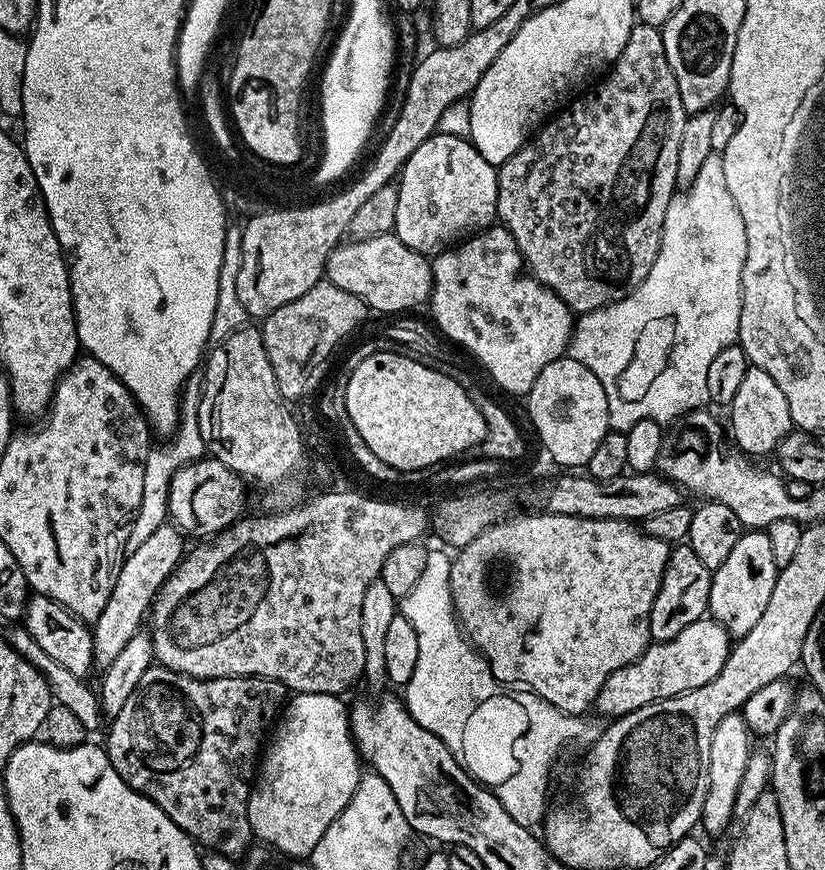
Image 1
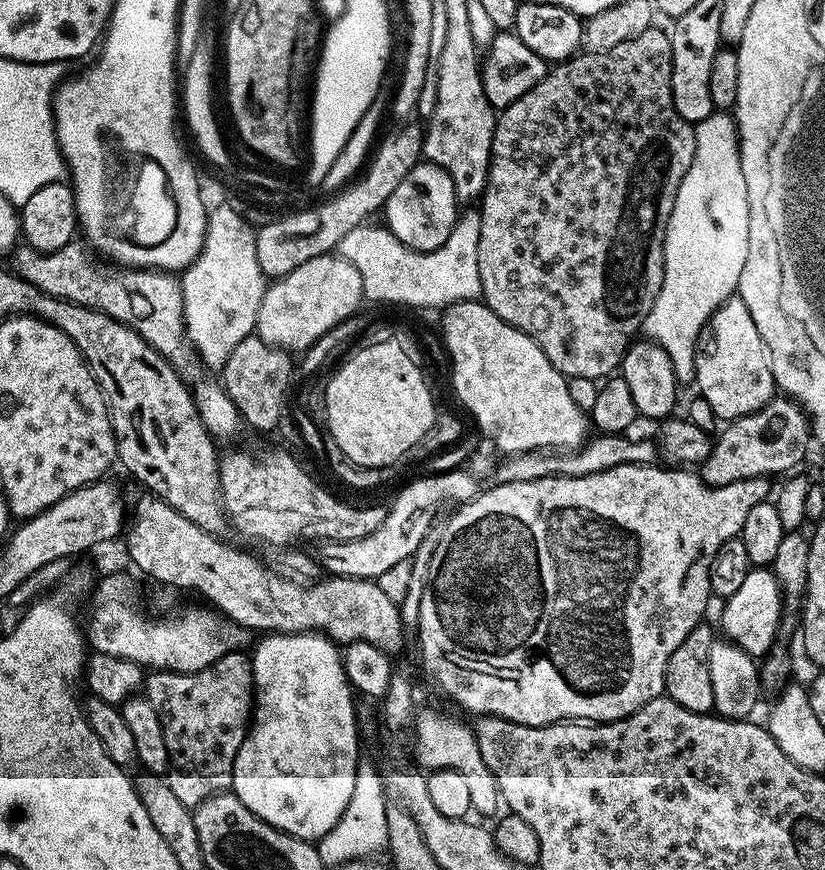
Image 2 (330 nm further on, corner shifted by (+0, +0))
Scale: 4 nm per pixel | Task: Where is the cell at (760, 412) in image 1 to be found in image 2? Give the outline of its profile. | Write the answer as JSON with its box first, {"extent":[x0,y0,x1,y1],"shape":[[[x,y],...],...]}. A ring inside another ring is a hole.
{"extent":[694,298,777,422],"shape":[[[738,298],[730,299],[718,308],[709,320],[696,353],[694,384],[700,387],[699,395],[706,402],[710,402],[710,408],[720,422],[731,422],[746,414],[754,414],[777,395],[772,358],[768,354],[766,342],[762,342],[762,334],[758,334],[758,326],[754,326],[754,318],[750,318],[750,310],[746,310],[746,302]]]}

